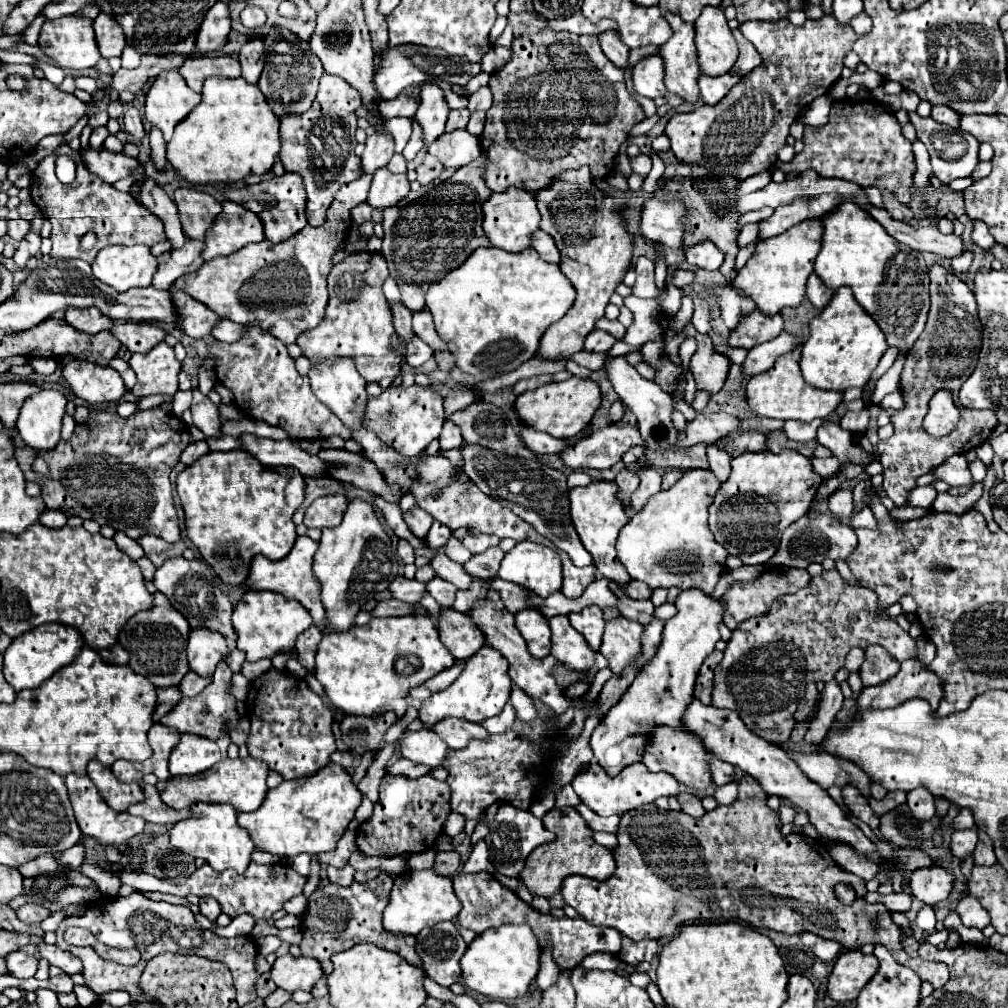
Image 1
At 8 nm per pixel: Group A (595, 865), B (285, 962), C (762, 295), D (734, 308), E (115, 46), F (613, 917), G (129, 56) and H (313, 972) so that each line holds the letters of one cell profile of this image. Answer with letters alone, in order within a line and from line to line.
A
B H
C
D
E
F
G

